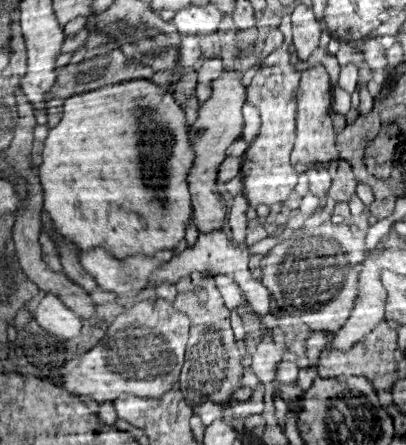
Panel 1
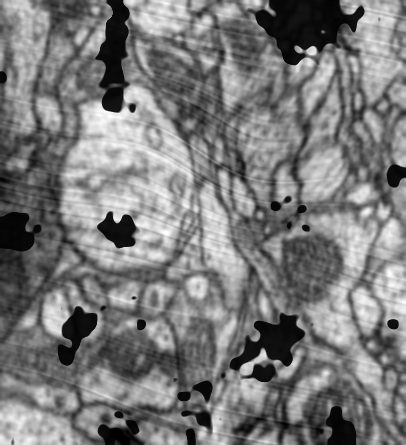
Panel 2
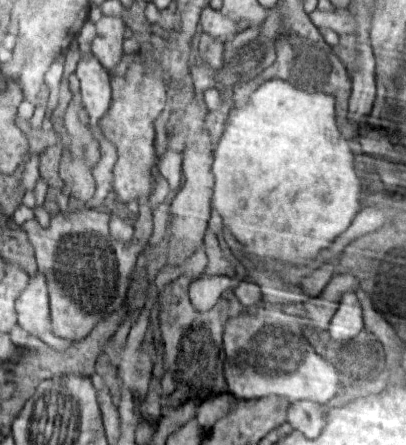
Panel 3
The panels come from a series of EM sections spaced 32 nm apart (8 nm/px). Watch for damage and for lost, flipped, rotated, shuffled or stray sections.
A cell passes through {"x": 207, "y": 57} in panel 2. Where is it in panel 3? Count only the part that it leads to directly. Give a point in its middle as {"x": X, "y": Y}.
{"x": 214, "y": 55}

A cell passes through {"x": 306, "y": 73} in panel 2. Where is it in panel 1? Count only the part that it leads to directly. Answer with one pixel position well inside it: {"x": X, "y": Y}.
{"x": 305, "y": 33}

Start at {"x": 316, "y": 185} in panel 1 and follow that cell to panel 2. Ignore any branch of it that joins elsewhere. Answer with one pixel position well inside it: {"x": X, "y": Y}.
{"x": 325, "y": 118}

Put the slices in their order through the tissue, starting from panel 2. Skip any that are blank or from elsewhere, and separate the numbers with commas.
2, 3, 1

